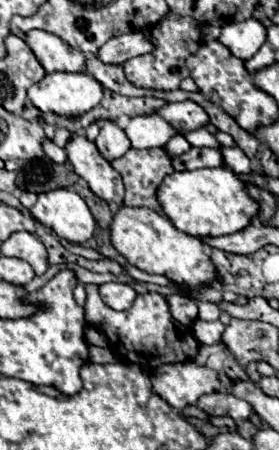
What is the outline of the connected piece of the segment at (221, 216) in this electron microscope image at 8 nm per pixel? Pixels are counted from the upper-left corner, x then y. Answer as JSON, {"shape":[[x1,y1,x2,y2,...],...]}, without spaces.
{"shape":[[226,167,170,173,160,183,156,197,164,217,168,217,178,231,198,239,236,233,244,229,258,213,258,203,246,193,246,185]]}

